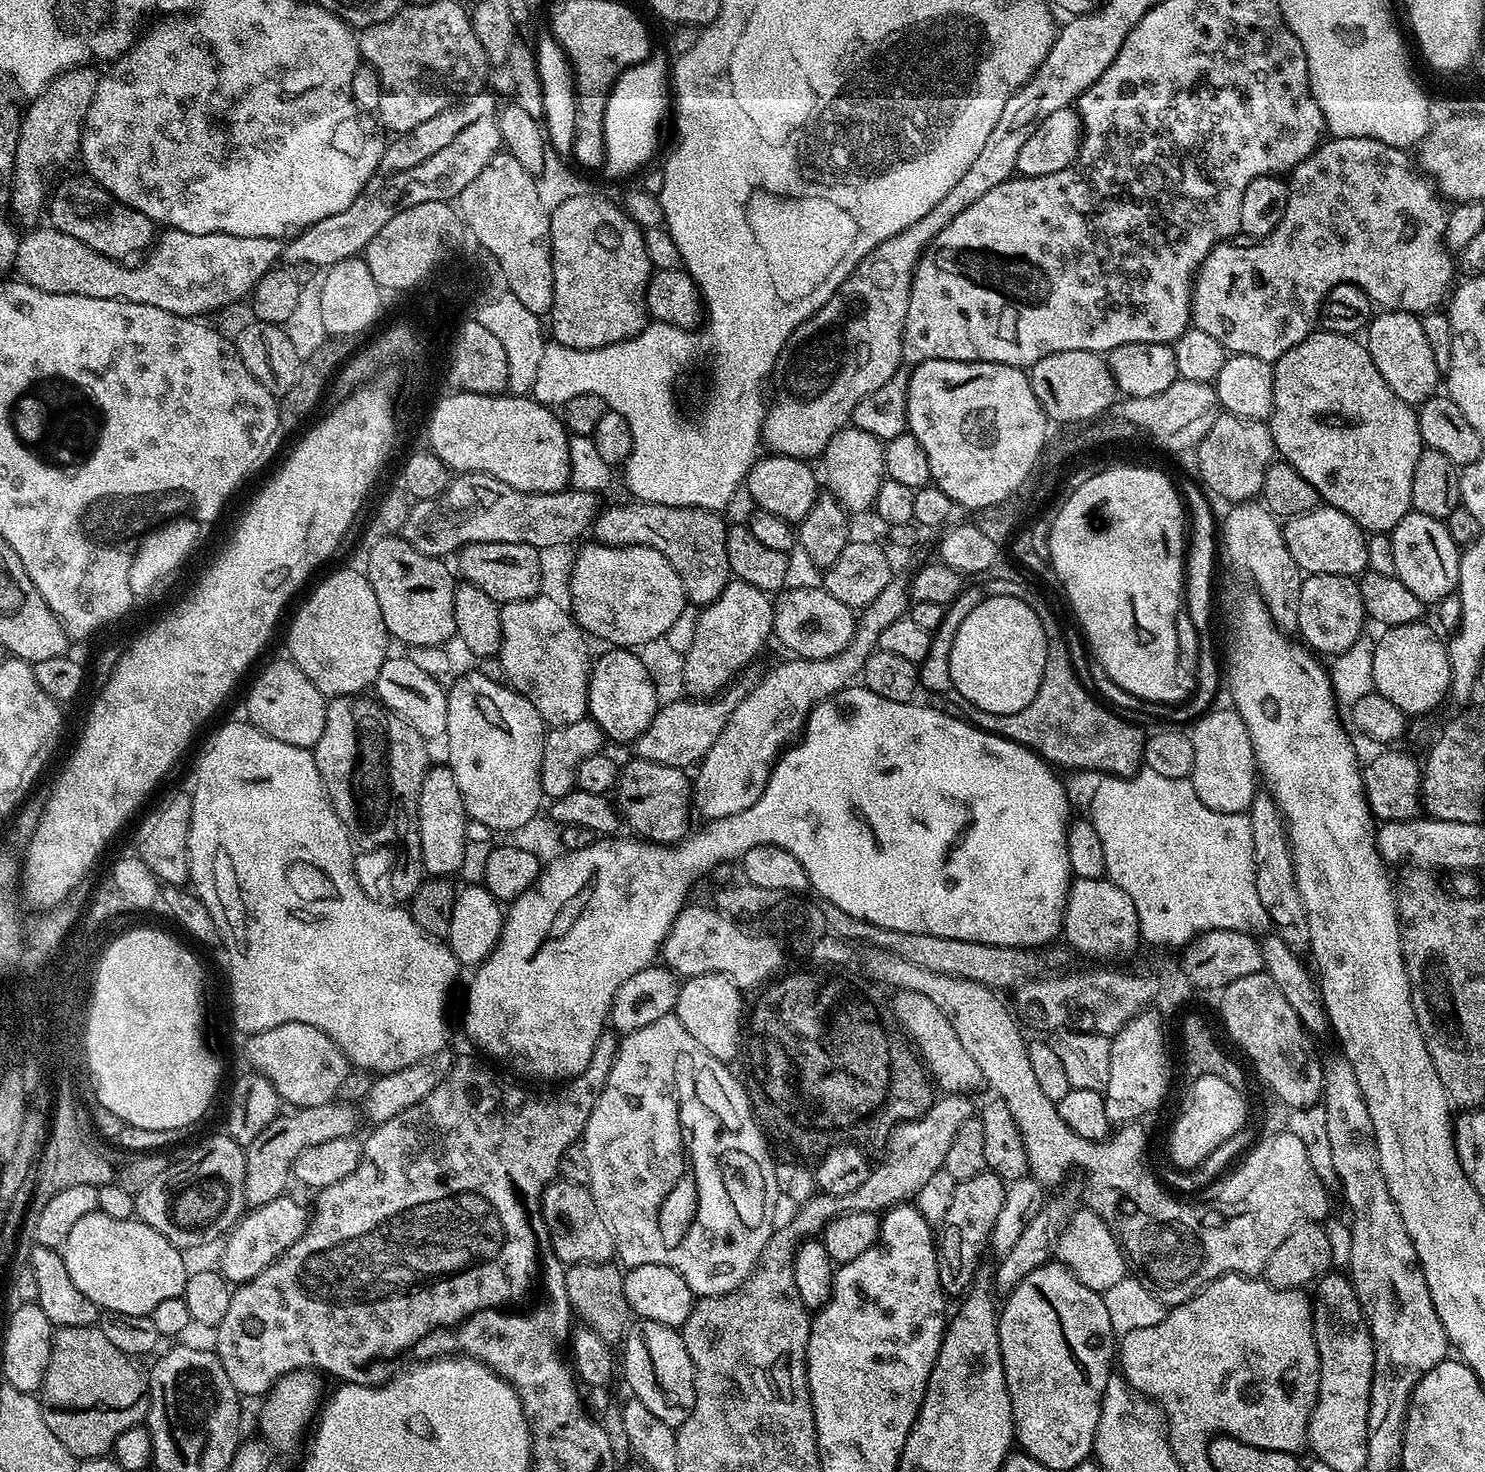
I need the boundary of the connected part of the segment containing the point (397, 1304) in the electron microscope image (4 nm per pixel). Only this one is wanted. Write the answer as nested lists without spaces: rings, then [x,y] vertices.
[[[605,1030],[594,1046],[594,1054],[586,1070],[582,1070],[582,1074],[573,1080],[549,1087],[552,1088],[549,1092],[535,1092],[532,1089],[535,1087],[525,1086],[515,1079],[503,1080],[495,1072],[495,1067],[487,1068],[476,1060],[457,1059],[446,1079],[438,1082],[438,1086],[434,1086],[434,1090],[430,1090],[422,1102],[375,1125],[371,1129],[373,1132],[363,1137],[364,1153],[358,1162],[358,1170],[354,1170],[350,1178],[342,1178],[342,1182],[334,1182],[334,1186],[326,1186],[315,1193],[316,1212],[314,1208],[314,1215],[302,1238],[298,1238],[294,1246],[290,1246],[272,1265],[262,1270],[258,1278],[247,1280],[233,1291],[226,1318],[222,1318],[222,1322],[214,1329],[214,1351],[222,1362],[222,1370],[226,1370],[230,1382],[234,1382],[234,1390],[244,1398],[260,1398],[283,1376],[301,1370],[329,1372],[337,1376],[337,1381],[346,1384],[385,1384],[397,1375],[399,1368],[396,1367],[403,1362],[404,1356],[411,1357],[414,1353],[417,1361],[431,1360],[428,1347],[415,1350],[412,1346],[416,1340],[420,1340],[420,1336],[424,1336],[424,1332],[428,1332],[428,1328],[440,1328],[440,1340],[436,1340],[436,1348],[432,1348],[436,1358],[439,1358],[445,1354],[460,1354],[460,1344],[452,1344],[452,1336],[460,1340],[460,1328],[468,1332],[468,1324],[472,1324],[480,1312],[516,1316],[516,1320],[528,1320],[528,1316],[536,1316],[540,1312],[540,1304],[544,1304],[544,1296],[548,1296],[548,1292],[544,1292],[544,1244],[552,1244],[540,1200],[544,1197],[545,1187],[560,1176],[562,1154],[566,1154],[570,1145],[583,1137],[586,1122],[590,1122],[590,1114],[594,1114],[594,1106],[598,1106],[598,1098],[606,1086],[606,1078],[610,1078],[617,1047],[617,1033]]]

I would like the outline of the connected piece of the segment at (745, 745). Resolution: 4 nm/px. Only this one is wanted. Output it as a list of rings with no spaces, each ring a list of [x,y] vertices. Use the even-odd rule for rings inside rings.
[[[894,578],[870,606],[863,609],[856,626],[856,636],[842,650],[842,654],[831,656],[825,660],[801,660],[788,658],[785,664],[777,666],[768,673],[761,684],[747,689],[743,699],[730,714],[722,734],[718,734],[718,742],[710,746],[694,772],[692,784],[692,802],[695,811],[704,815],[705,821],[730,818],[734,814],[742,814],[758,798],[762,798],[762,790],[766,790],[766,782],[772,773],[772,767],[785,751],[789,742],[801,735],[809,714],[823,700],[829,700],[836,692],[849,687],[852,680],[861,675],[864,664],[880,643],[882,630],[890,626],[890,622],[901,620],[909,611],[910,596],[906,584],[900,578]]]

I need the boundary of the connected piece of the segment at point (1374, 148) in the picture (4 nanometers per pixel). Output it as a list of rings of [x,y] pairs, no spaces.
[[[1342,136],[1327,139],[1324,143],[1321,143],[1320,147],[1306,162],[1308,172],[1304,172],[1305,170],[1297,171],[1291,177],[1293,180],[1287,181],[1288,201],[1286,202],[1286,210],[1282,214],[1278,226],[1270,235],[1253,239],[1251,242],[1244,242],[1248,244],[1236,244],[1237,242],[1216,244],[1210,250],[1210,254],[1202,262],[1200,271],[1196,273],[1194,281],[1192,324],[1195,328],[1206,330],[1206,334],[1218,338],[1218,342],[1222,342],[1222,346],[1229,353],[1274,362],[1278,358],[1282,358],[1282,354],[1286,354],[1286,350],[1298,346],[1298,342],[1302,342],[1306,337],[1312,335],[1320,319],[1321,302],[1326,298],[1326,294],[1330,290],[1334,290],[1334,286],[1339,284],[1358,286],[1372,299],[1373,305],[1390,312],[1427,314],[1437,311],[1445,303],[1446,297],[1453,287],[1454,256],[1444,243],[1444,231],[1448,225],[1450,212],[1440,193],[1437,192],[1435,184],[1420,171],[1414,163],[1413,157],[1411,160],[1408,155],[1409,153],[1405,149],[1395,148],[1386,142],[1378,142],[1374,138],[1346,138]]]

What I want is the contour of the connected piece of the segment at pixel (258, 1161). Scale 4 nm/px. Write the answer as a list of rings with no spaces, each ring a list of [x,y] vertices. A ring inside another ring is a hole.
[[[333,1102],[322,1106],[297,1108],[291,1114],[281,1114],[262,1132],[254,1142],[246,1148],[246,1190],[245,1201],[249,1205],[259,1206],[274,1198],[285,1195],[284,1188],[290,1184],[292,1167],[302,1154],[302,1150],[310,1150],[310,1146],[318,1146],[322,1142],[330,1142],[334,1138],[356,1136],[359,1133],[362,1112],[352,1104]]]

